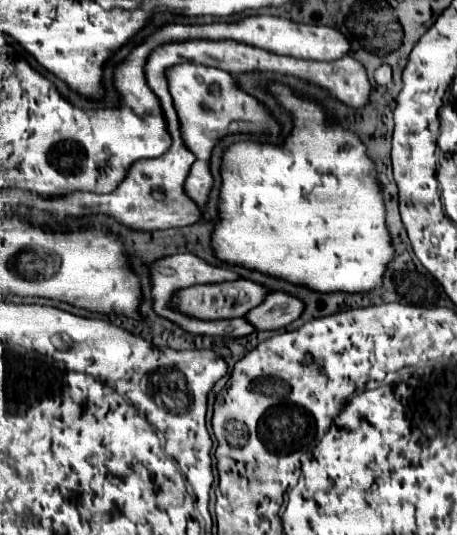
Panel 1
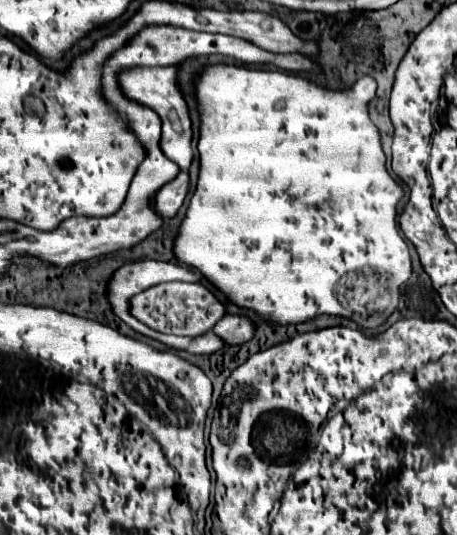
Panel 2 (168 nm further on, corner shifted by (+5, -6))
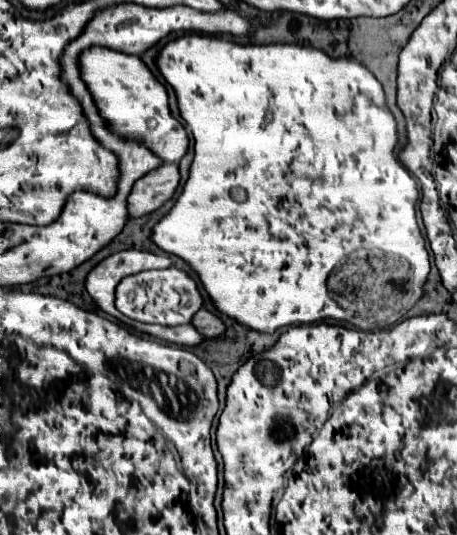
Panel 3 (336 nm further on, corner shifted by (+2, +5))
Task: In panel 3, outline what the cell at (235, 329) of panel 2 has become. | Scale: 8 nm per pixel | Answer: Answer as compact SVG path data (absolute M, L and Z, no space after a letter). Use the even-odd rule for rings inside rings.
M205 308L195 314L193 326L195 326L203 336L207 336L207 338L217 338L217 336L221 336L221 332L227 328L227 326L221 322L221 318L217 318L213 312L209 312L209 310L205 310Z

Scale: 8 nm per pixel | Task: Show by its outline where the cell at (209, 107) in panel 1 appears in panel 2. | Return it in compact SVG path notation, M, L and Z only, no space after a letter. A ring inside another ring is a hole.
M132 67L132 69L124 69L118 73L118 87L120 91L152 109L154 113L158 113L160 121L162 121L162 137L160 137L160 149L162 153L174 161L182 171L188 171L190 163L192 163L192 123L188 117L188 109L184 103L184 97L178 89L176 83L176 69L174 67Z

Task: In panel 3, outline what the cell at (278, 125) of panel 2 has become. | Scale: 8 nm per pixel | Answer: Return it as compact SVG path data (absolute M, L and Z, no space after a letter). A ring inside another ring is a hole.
M187 34L181 36L179 40L165 44L165 48L157 58L157 66L163 78L175 88L181 116L191 126L195 138L195 160L191 164L189 180L185 182L181 196L177 198L169 214L157 222L151 240L161 250L189 262L189 266L199 274L213 304L223 314L235 318L243 326L269 334L275 332L279 326L313 324L315 320L327 320L327 318L337 322L349 322L351 326L361 330L377 330L395 324L415 306L415 302L423 294L423 284L429 274L429 254L425 250L425 240L415 220L417 180L399 162L399 158L393 156L393 148L397 142L395 120L385 104L385 94L381 84L365 66L347 58L331 60L321 50L307 46L293 46L293 44L237 46L235 42L205 34ZM231 188L243 188L247 192L247 198L243 202L233 200Z

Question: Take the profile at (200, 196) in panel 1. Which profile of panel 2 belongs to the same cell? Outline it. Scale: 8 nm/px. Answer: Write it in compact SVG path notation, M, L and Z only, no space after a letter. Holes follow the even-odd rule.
M180 171L172 181L168 181L164 187L160 187L154 195L154 211L162 219L170 219L176 215L176 211L182 207L184 197L188 193L188 171Z

